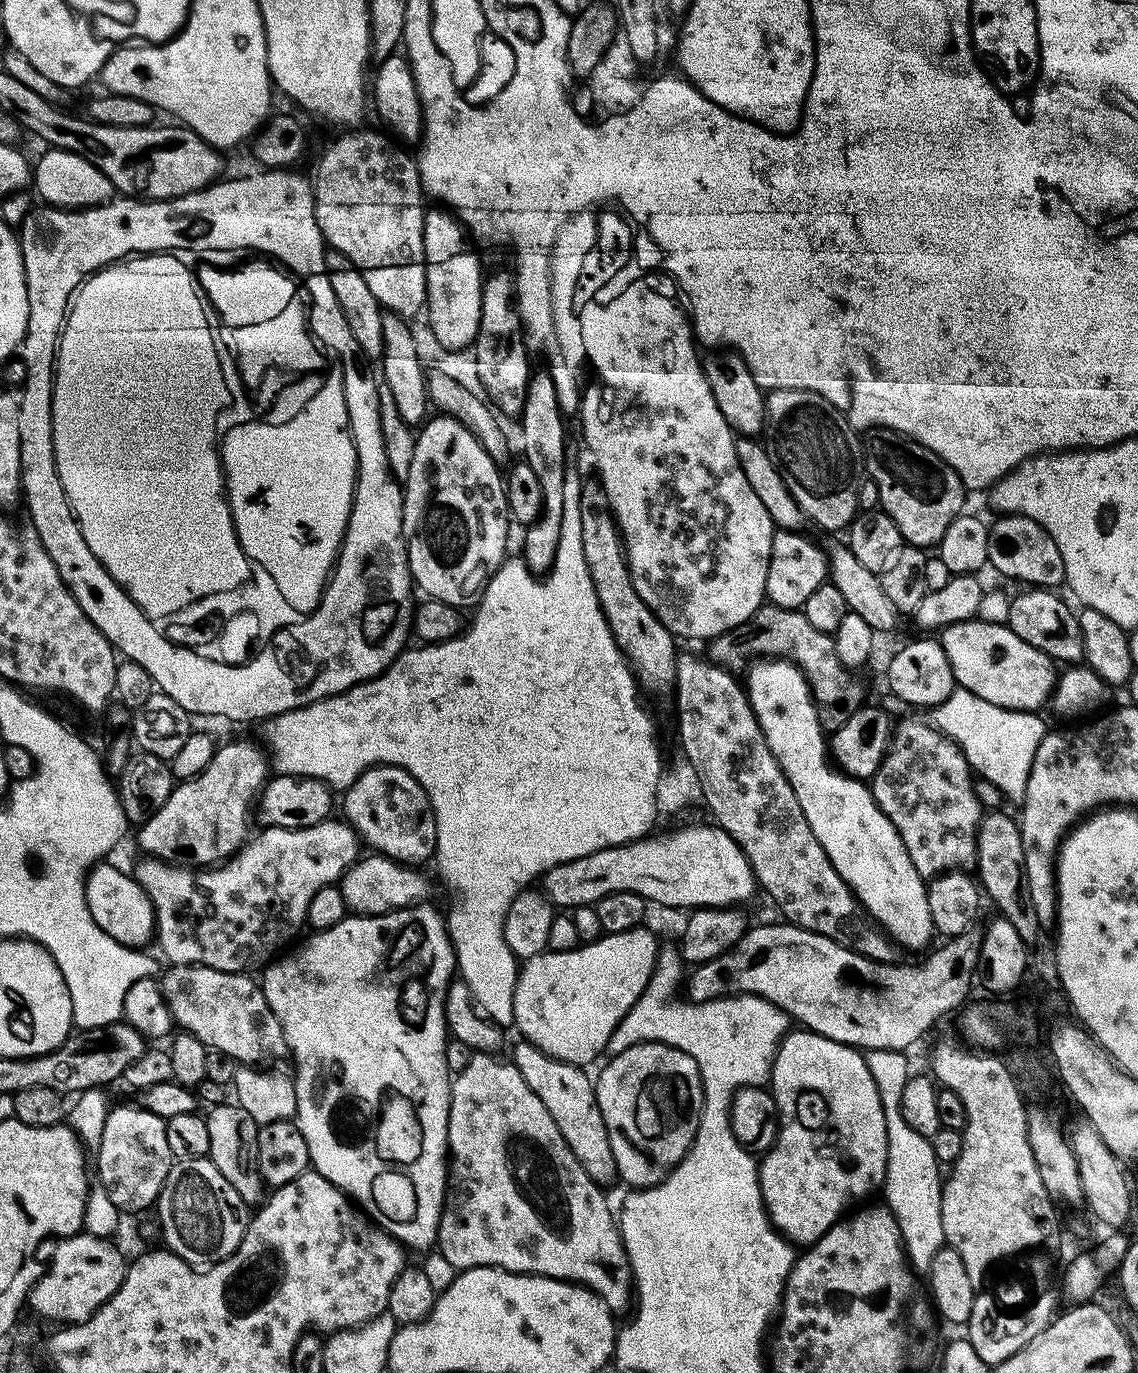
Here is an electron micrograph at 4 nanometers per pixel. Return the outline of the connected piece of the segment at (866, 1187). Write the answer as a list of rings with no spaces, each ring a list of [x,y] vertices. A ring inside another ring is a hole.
[[[807,1030],[789,1031],[780,1042],[780,1048],[776,1052],[776,1061],[772,1064],[772,1078],[770,1091],[776,1100],[776,1110],[780,1113],[780,1130],[776,1134],[776,1142],[768,1149],[766,1155],[759,1161],[760,1193],[764,1196],[764,1206],[768,1210],[768,1219],[793,1245],[811,1246],[837,1224],[837,1222],[849,1211],[855,1200],[868,1196],[872,1191],[879,1189],[888,1174],[888,1139],[886,1138],[886,1118],[884,1107],[878,1098],[878,1086],[868,1069],[867,1059],[857,1049],[834,1042],[825,1036],[819,1036],[817,1032]]]

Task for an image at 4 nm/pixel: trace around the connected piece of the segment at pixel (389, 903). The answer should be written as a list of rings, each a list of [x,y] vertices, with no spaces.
[[[368,854],[365,860],[364,857],[357,859],[356,863],[340,877],[338,887],[348,912],[358,916],[386,916],[397,912],[400,908],[411,908],[425,899],[424,876],[420,870],[379,854]]]

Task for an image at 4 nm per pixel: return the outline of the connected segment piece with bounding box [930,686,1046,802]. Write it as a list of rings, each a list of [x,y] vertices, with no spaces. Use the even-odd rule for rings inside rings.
[[[959,686],[953,688],[951,694],[942,703],[935,705],[931,712],[931,723],[959,745],[968,760],[969,768],[979,779],[981,776],[982,779],[989,780],[1010,799],[1023,801],[1034,754],[1046,731],[1040,714],[999,708],[986,702],[986,698],[978,698],[978,694]]]

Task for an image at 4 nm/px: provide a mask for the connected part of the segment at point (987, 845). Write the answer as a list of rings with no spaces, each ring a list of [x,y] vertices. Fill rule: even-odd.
[[[992,812],[983,817],[980,821],[980,831],[976,833],[976,863],[975,871],[980,871],[978,875],[979,883],[982,885],[983,891],[990,899],[996,903],[996,908],[1001,917],[1010,922],[1010,926],[1014,926],[1014,930],[1018,930],[1018,938],[1024,940],[1025,945],[1032,946],[1032,943],[1042,935],[1042,929],[1038,922],[1038,914],[1034,914],[1034,902],[1028,893],[1028,882],[1024,879],[1024,847],[1022,846],[1022,834],[1020,833],[1020,825],[1015,819],[1012,820],[1004,812]]]

